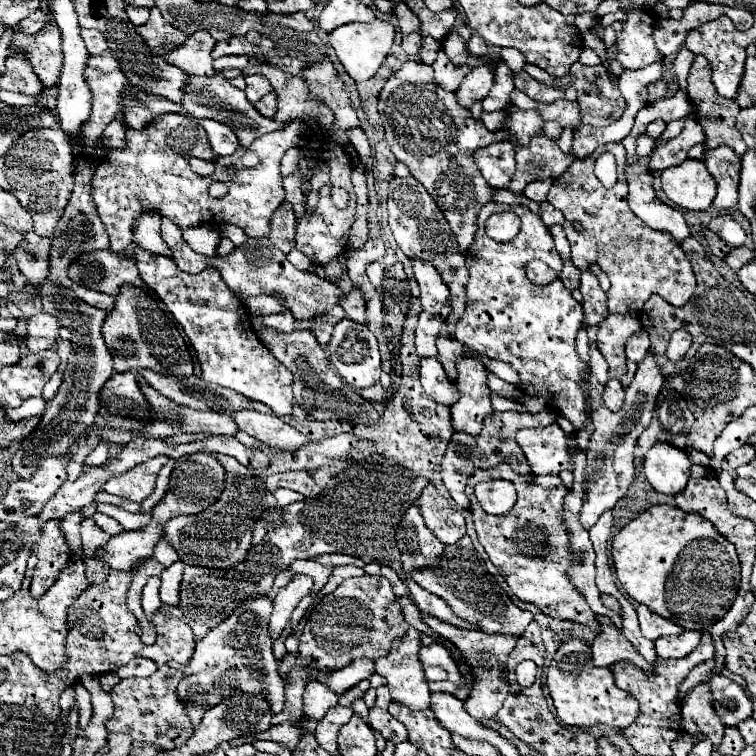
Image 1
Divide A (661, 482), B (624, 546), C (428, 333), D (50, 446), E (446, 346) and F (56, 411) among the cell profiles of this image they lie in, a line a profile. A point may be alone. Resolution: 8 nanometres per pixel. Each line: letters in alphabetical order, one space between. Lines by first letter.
A
B
C
D F
E

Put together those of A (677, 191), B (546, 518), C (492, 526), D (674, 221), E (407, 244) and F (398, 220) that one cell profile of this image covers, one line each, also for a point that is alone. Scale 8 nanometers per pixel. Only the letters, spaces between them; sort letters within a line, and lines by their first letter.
A
B C
D
E F

